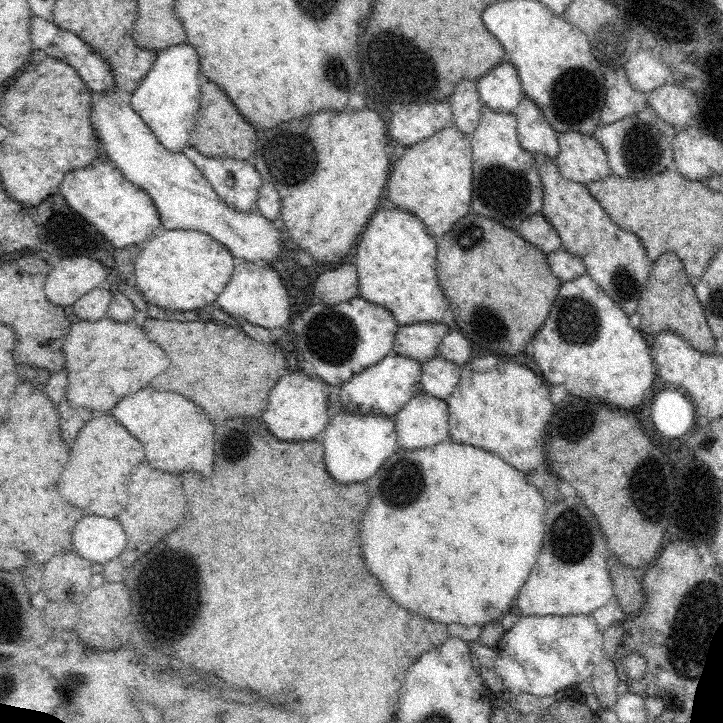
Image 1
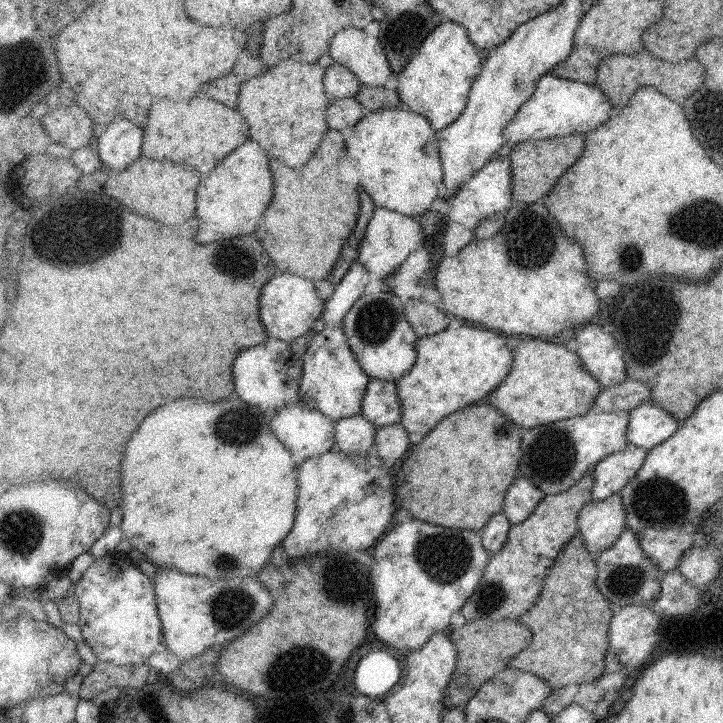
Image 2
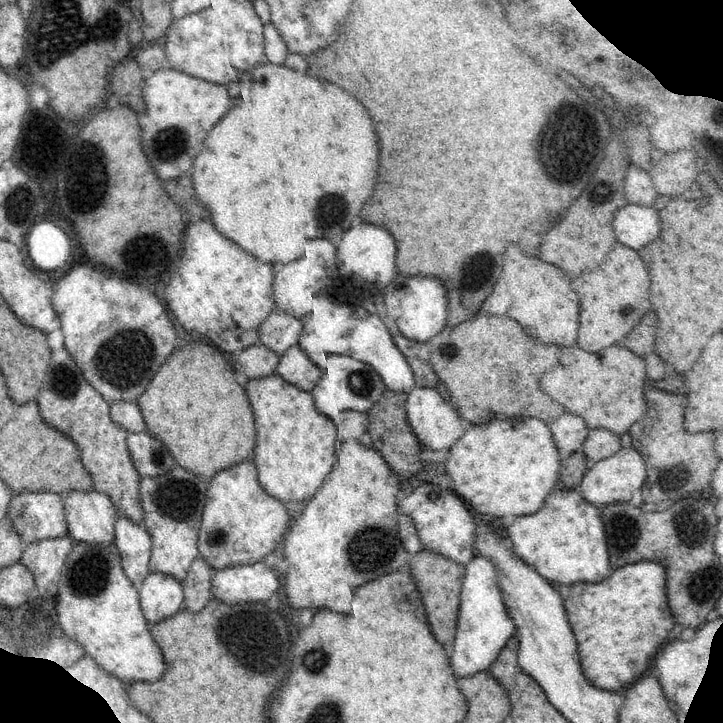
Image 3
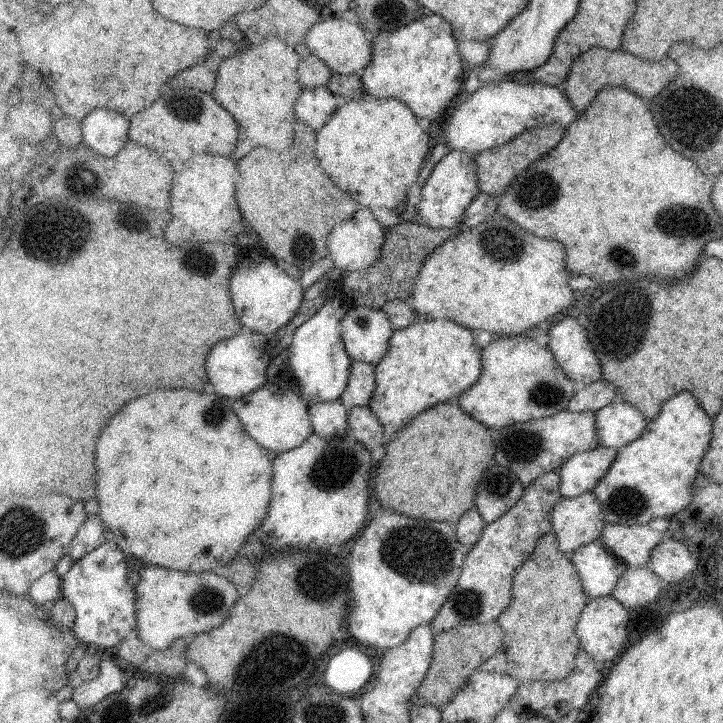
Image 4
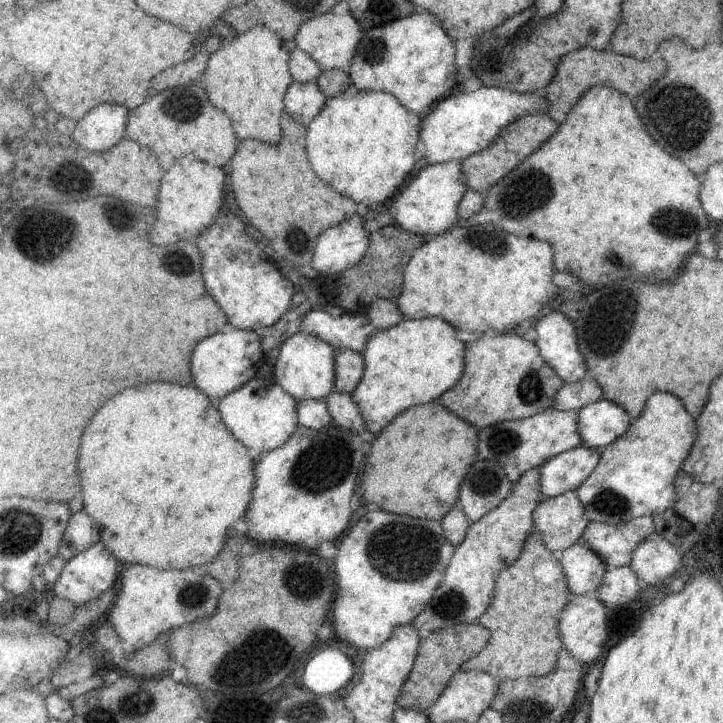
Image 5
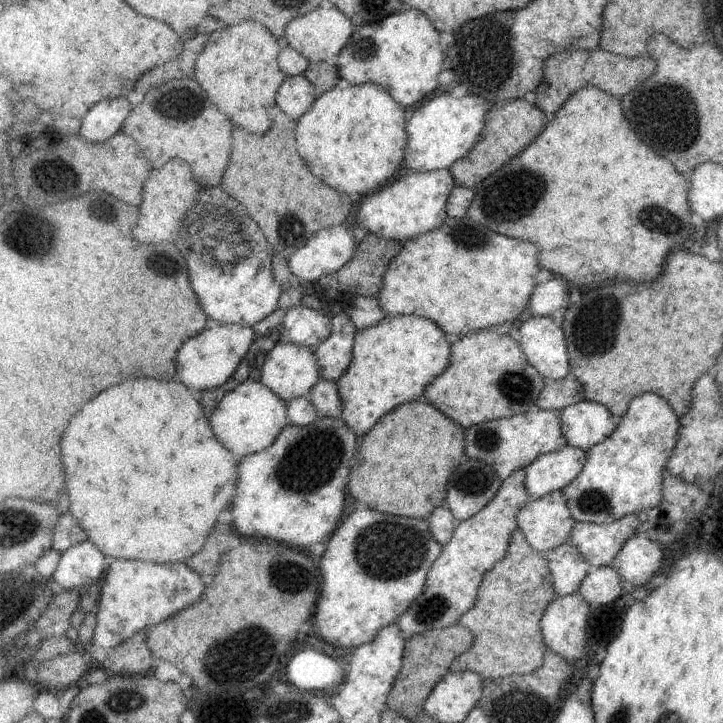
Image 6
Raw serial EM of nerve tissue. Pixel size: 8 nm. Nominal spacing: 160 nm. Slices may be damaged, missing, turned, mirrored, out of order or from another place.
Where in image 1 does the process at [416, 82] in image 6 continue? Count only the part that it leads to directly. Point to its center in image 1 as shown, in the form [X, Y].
[126, 213]

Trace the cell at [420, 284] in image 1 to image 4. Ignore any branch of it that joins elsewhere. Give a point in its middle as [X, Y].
[430, 363]

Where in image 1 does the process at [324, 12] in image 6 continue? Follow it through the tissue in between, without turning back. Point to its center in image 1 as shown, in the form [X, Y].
[73, 275]

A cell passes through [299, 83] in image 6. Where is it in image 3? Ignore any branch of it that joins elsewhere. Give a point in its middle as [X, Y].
[568, 433]

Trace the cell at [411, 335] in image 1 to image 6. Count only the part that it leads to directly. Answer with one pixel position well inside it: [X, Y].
[336, 354]

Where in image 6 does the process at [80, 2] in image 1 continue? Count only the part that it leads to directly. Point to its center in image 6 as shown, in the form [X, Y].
[503, 57]

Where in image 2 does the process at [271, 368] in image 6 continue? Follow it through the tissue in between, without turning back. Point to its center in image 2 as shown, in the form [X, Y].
[333, 381]

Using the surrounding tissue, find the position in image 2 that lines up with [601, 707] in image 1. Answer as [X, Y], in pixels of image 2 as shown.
[88, 681]

